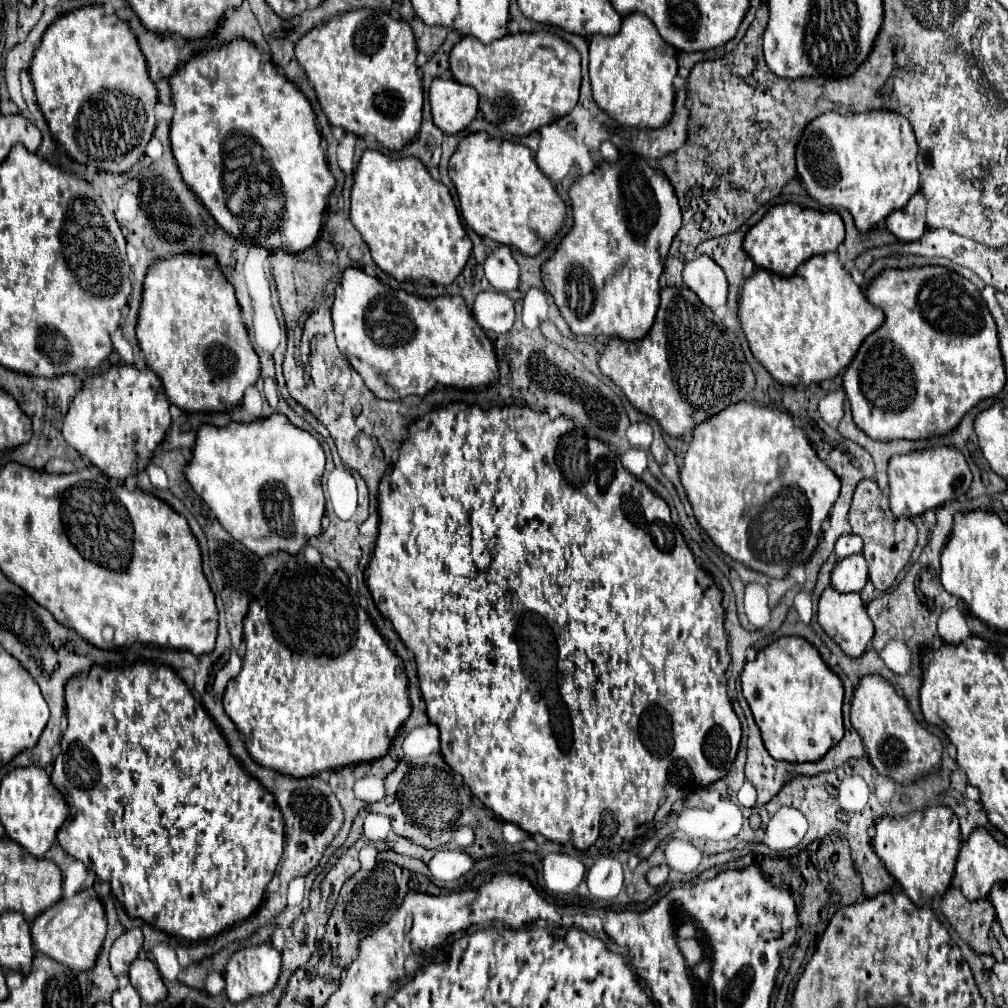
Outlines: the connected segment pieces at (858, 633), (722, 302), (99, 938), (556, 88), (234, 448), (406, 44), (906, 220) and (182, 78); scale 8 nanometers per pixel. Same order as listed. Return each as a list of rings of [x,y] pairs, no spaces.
[[[828,587],[818,601],[818,621],[822,629],[840,645],[840,649],[848,657],[862,657],[874,635],[874,625],[866,613],[866,605],[860,599],[860,593],[840,593]]]
[[[700,255],[684,265],[682,271],[684,285],[692,289],[712,311],[726,307],[728,283],[724,271],[708,257]]]
[[[84,889],[76,893],[70,901],[58,901],[48,911],[40,913],[32,923],[32,943],[36,951],[64,963],[72,971],[86,971],[94,967],[104,937],[106,915],[94,889]]]
[[[544,31],[504,35],[488,45],[476,37],[464,35],[450,53],[450,71],[458,83],[470,85],[478,91],[480,111],[484,113],[486,121],[494,123],[502,133],[518,135],[518,137],[530,135],[542,125],[548,125],[568,115],[578,103],[578,93],[580,93],[580,83],[582,83],[580,53],[570,43]]]
[[[274,413],[268,419],[230,423],[222,429],[202,425],[194,445],[194,457],[186,467],[186,479],[210,507],[218,523],[254,555],[264,557],[276,551],[296,555],[308,543],[308,539],[322,533],[322,517],[326,511],[322,493],[324,465],[326,455],[322,445],[308,431],[294,427],[284,415]]]
[[[356,9],[356,11],[348,11],[348,13],[342,13],[342,15],[336,15],[332,17],[328,23],[324,23],[322,27],[316,27],[312,29],[310,33],[306,33],[298,43],[296,43],[296,59],[298,63],[304,67],[310,83],[314,85],[314,91],[316,91],[316,97],[320,101],[320,107],[324,111],[324,115],[328,117],[330,125],[332,127],[340,127],[344,131],[350,131],[350,133],[356,133],[358,137],[374,137],[378,143],[382,143],[384,147],[388,149],[402,149],[404,145],[408,145],[412,139],[418,137],[418,131],[420,131],[420,125],[422,125],[422,103],[424,103],[424,89],[422,89],[422,81],[420,81],[420,75],[418,75],[418,65],[416,65],[416,43],[414,43],[414,35],[410,31],[410,25],[402,19],[392,19],[390,15],[386,13],[374,13],[372,9]]]
[[[916,193],[904,209],[894,211],[886,219],[886,227],[890,233],[894,233],[900,241],[912,243],[920,239],[920,235],[926,231],[926,199],[922,193]]]
[[[236,39],[226,47],[192,57],[176,75],[170,77],[170,87],[176,109],[170,125],[174,159],[184,183],[196,193],[216,223],[232,237],[242,239],[244,225],[240,223],[238,215],[234,215],[226,205],[226,175],[236,177],[236,181],[278,181],[280,193],[284,195],[278,229],[268,233],[268,237],[258,235],[254,243],[268,247],[270,251],[282,249],[288,253],[300,253],[312,247],[320,235],[322,219],[328,207],[328,195],[332,193],[336,181],[328,169],[314,111],[304,93],[288,83],[284,75],[278,75],[276,67],[270,61],[264,61],[262,53],[246,39]]]

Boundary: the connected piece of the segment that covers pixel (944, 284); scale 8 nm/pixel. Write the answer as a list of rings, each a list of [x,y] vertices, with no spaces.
[[[910,267],[910,269],[884,269],[868,287],[868,301],[876,307],[880,307],[886,315],[884,325],[874,331],[872,335],[868,335],[858,351],[858,355],[854,357],[854,361],[848,365],[848,369],[844,371],[844,391],[850,399],[852,405],[852,415],[856,425],[872,439],[876,441],[892,441],[892,439],[930,439],[936,435],[944,435],[952,429],[956,429],[956,425],[962,421],[962,417],[982,399],[994,397],[1002,391],[1004,383],[1006,383],[1006,375],[1004,375],[1004,361],[1002,361],[1002,353],[1000,353],[1000,343],[998,343],[998,333],[996,333],[996,323],[980,295],[980,291],[964,277],[960,277],[958,273],[946,269],[946,267]]]

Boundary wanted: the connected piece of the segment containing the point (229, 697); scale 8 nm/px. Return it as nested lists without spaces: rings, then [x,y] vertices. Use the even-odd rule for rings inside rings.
[[[290,561],[282,573],[276,573],[274,579],[268,583],[266,593],[250,603],[248,615],[244,619],[244,643],[246,643],[246,655],[244,655],[244,665],[238,677],[234,677],[226,691],[224,691],[224,711],[226,715],[236,723],[236,729],[244,737],[244,743],[248,747],[248,753],[256,763],[280,771],[282,775],[292,775],[296,779],[302,777],[312,777],[322,771],[334,771],[338,767],[346,765],[356,765],[356,763],[372,763],[382,759],[388,753],[388,747],[398,733],[398,729],[404,725],[404,721],[410,717],[410,699],[408,699],[408,677],[406,671],[402,669],[402,659],[388,649],[376,627],[372,625],[368,613],[358,605],[358,599],[350,593],[348,587],[348,575],[338,569],[332,571],[324,563],[320,565],[310,565],[304,561]]]

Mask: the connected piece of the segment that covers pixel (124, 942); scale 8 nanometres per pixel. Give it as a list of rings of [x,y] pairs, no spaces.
[[[130,929],[124,931],[112,945],[110,949],[110,965],[112,965],[112,973],[116,977],[126,975],[132,961],[138,957],[140,949],[144,943],[144,935],[140,929]]]

